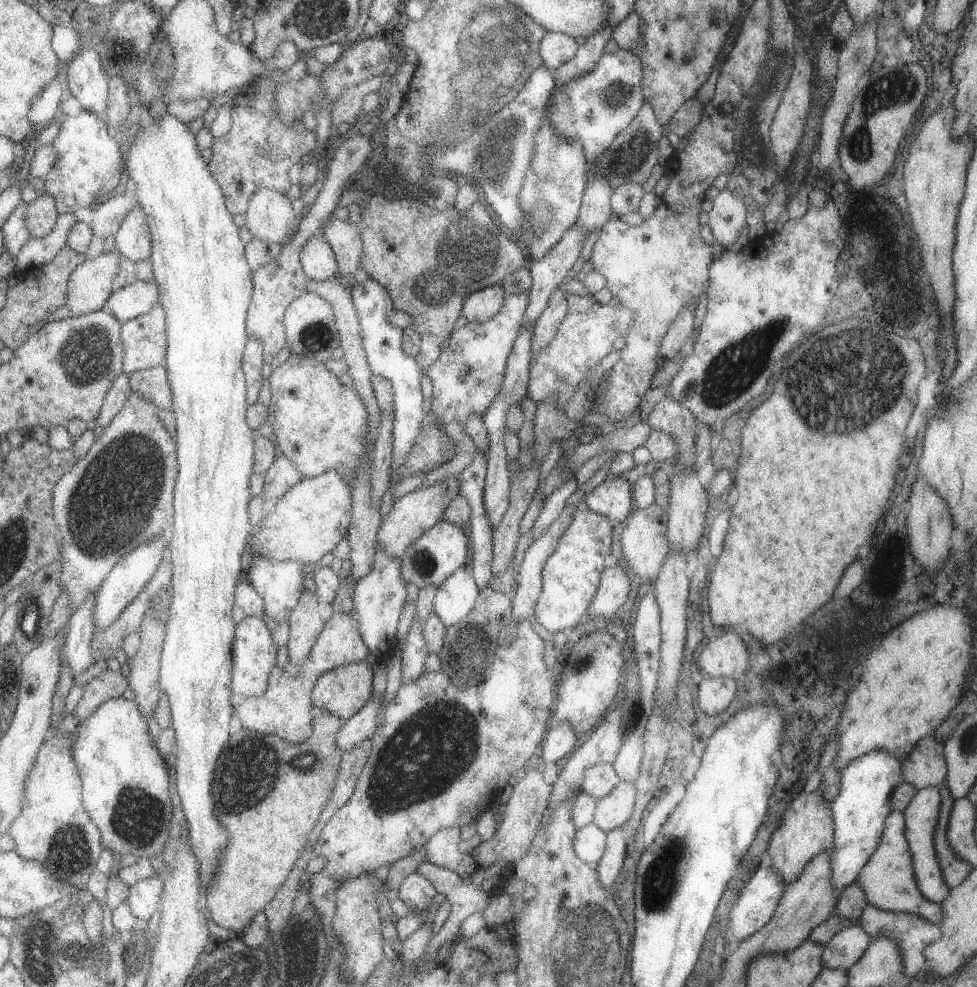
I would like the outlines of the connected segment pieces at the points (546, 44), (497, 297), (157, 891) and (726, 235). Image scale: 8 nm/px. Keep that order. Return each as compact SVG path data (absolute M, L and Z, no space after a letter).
M547 32L541 42L539 42L539 56L541 56L541 66L545 66L547 70L555 72L559 66L563 66L569 58L573 58L573 54L577 52L579 44L575 42L575 38L567 36L567 34L555 34L555 32Z
M501 284L481 288L465 298L461 316L469 320L469 324L483 324L501 310L503 300L505 300L505 292Z
M157 876L153 878L145 878L145 880L137 880L131 888L129 894L125 898L125 906L129 908L129 912L137 918L137 920L149 920L155 912L157 912L157 902L161 896L163 884Z
M719 190L711 200L709 210L709 228L713 238L717 240L719 250L727 250L731 242L737 240L739 230L745 226L747 218L747 202L745 198L739 198L735 192Z

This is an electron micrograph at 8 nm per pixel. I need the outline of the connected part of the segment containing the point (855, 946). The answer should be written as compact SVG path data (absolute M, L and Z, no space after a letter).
M851 924L833 934L821 952L821 964L829 970L849 970L867 950L871 938L863 932L861 926Z

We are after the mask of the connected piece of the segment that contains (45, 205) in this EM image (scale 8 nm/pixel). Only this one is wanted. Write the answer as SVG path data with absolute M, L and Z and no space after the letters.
M37 196L33 202L27 204L23 210L25 216L25 228L31 234L31 238L43 238L49 234L55 226L55 220L59 218L55 200L51 196Z

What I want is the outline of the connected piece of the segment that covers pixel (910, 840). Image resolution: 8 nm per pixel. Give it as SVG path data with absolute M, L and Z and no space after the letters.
M923 788L923 790L917 790L917 794L911 798L911 802L901 812L905 816L905 830L903 832L905 832L907 848L909 848L909 854L911 854L913 878L915 878L917 890L925 900L935 902L935 904L941 904L949 894L949 886L941 878L941 868L939 868L935 848L933 848L933 830L935 830L935 824L937 824L939 806L941 806L939 788Z

